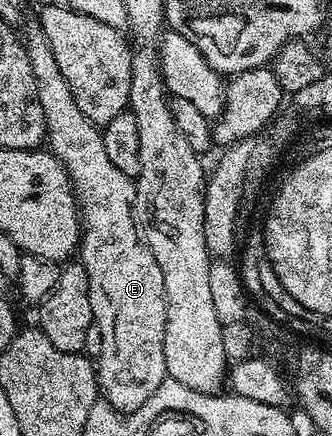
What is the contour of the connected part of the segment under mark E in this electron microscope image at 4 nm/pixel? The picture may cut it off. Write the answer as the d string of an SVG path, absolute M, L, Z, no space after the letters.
M32 21L22 31L24 48L30 57L30 65L34 68L34 81L38 85L38 101L42 101L42 113L46 117L47 146L56 160L68 171L76 192L82 234L78 248L78 262L86 269L86 277L90 277L90 309L95 330L100 330L100 363L98 359L99 388L106 402L121 413L128 414L138 410L153 395L158 385L168 374L166 369L166 353L164 338L166 337L166 285L162 285L162 269L158 269L158 261L154 261L154 253L150 253L148 244L144 242L138 230L134 204L136 201L136 184L126 177L112 164L106 153L106 145L102 145L101 128L95 127L78 109L78 101L74 101L74 93L70 93L70 85L66 85L66 77L62 77L62 69L58 69L58 61L54 61L54 53L50 50L50 41L46 41L46 33L39 22Z

